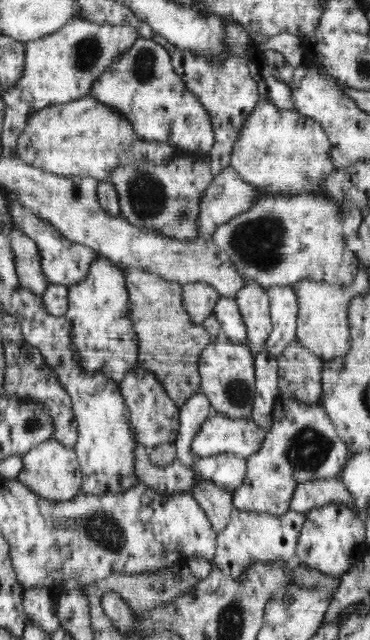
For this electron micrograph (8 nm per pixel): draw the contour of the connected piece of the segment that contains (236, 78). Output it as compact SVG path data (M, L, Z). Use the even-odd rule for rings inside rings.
M220 17L225 25L225 60L222 64L212 64L206 56L196 55L190 51L177 48L160 34L155 34L152 38L156 43L168 50L172 66L176 75L180 77L186 88L200 100L202 108L208 110L212 130L214 130L214 145L209 151L211 172L215 176L225 167L231 165L232 148L240 128L247 120L248 114L255 108L259 100L259 91L256 81L250 76L248 71L250 55L248 54L249 35L240 22L234 22L230 18Z

